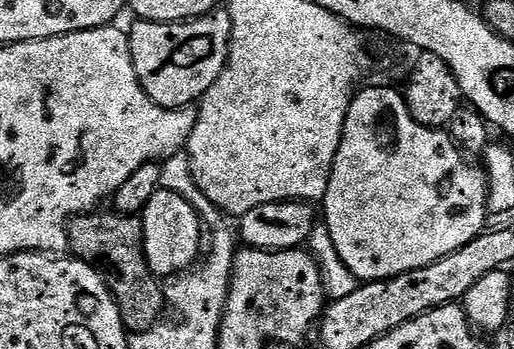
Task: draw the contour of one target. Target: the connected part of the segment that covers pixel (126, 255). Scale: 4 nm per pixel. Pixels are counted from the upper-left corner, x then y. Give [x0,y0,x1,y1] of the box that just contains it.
[67,213,165,332]

